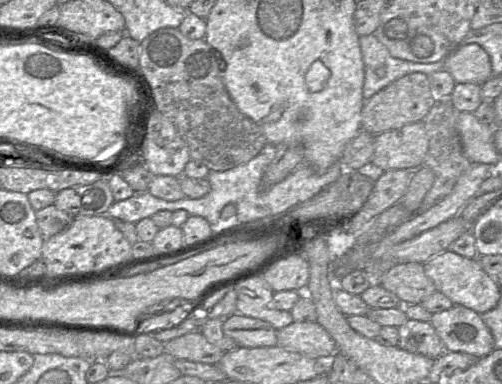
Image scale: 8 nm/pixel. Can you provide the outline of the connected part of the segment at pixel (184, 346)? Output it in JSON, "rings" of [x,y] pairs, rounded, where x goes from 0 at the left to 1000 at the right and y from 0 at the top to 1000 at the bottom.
{"rings":[[[398,859],[343,883],[327,896],[327,917],[349,935],[430,951],[448,914],[412,888]]]}

